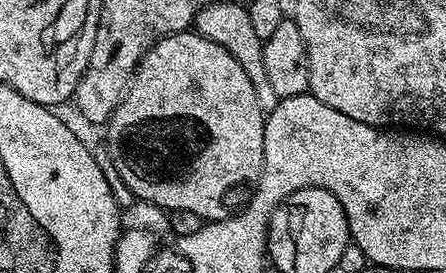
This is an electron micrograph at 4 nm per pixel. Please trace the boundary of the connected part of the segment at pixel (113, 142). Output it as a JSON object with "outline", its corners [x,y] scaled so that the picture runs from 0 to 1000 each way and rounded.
{"outline":[[[428,106],[406,114],[392,128],[368,136],[359,154],[348,158],[336,187],[309,227],[309,253],[283,344],[265,377],[265,396],[251,414],[244,451],[235,454],[238,553],[247,564],[247,597],[256,608],[260,637],[274,652],[274,670],[294,700],[303,733],[321,744],[345,744],[354,758],[370,762],[374,777],[390,769],[428,769],[457,810],[482,802],[507,802],[513,788],[527,788],[552,755],[563,722],[570,681],[578,674],[578,652],[587,630],[592,590],[592,458],[596,421],[583,399],[583,370],[574,370],[574,326],[565,326],[565,297],[556,297],[556,267],[538,253],[538,223],[511,194],[484,150],[466,150],[466,136],[446,128]]]}

